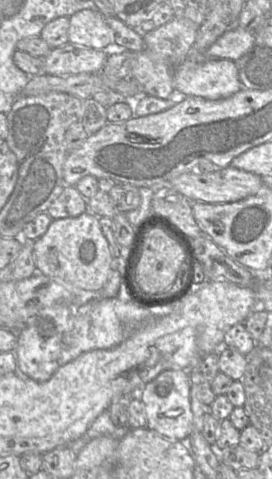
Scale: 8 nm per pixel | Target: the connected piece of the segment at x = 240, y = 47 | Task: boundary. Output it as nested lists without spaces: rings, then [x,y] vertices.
[[[238,26],[223,33],[202,55],[203,58],[236,61],[254,44],[254,33]]]

